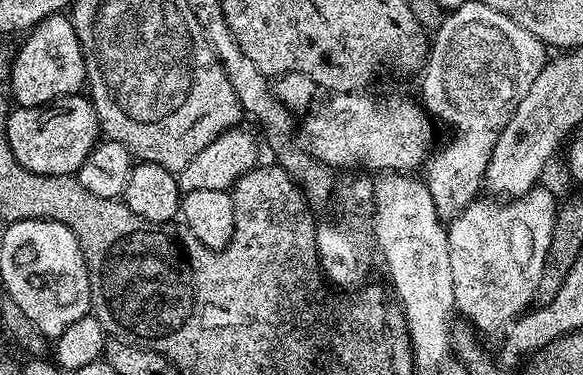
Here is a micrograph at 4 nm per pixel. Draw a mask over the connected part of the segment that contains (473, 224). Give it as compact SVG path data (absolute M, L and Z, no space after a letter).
M538 185L531 191L526 191L516 197L510 198L502 207L492 207L489 203L481 203L482 201L474 201L469 207L463 209L463 213L459 213L457 218L448 224L449 233L449 252L451 253L451 281L455 285L455 307L458 312L461 311L478 327L481 331L497 331L508 328L511 323L525 312L530 310L534 302L537 290L541 284L543 277L543 269L545 268L545 259L549 256L549 249L553 246L553 237L557 225L557 212L559 203L553 200L553 195L549 191L544 191L544 186Z

